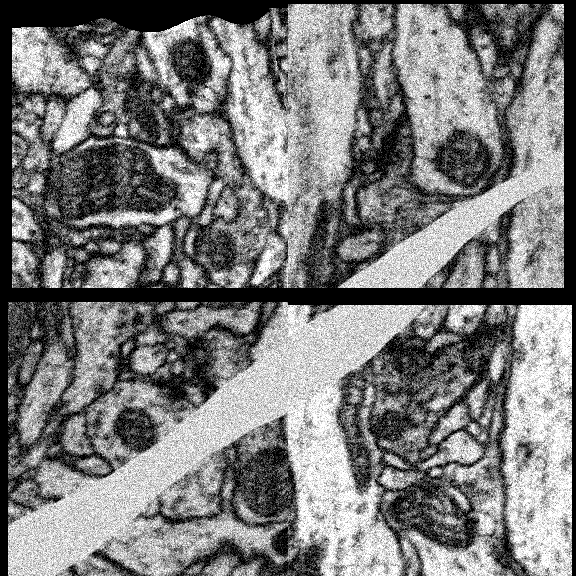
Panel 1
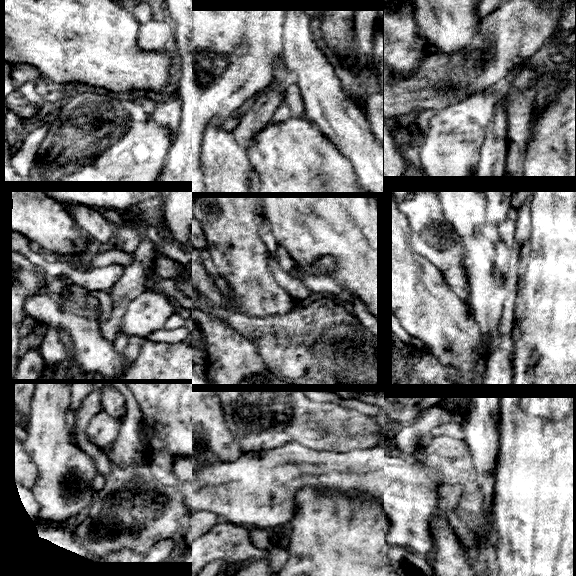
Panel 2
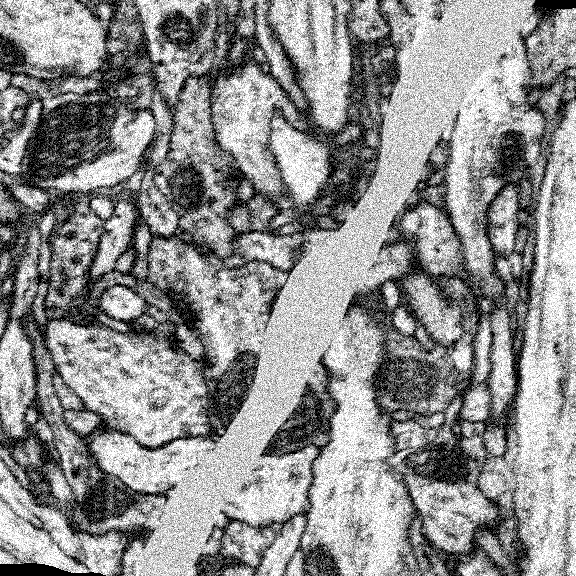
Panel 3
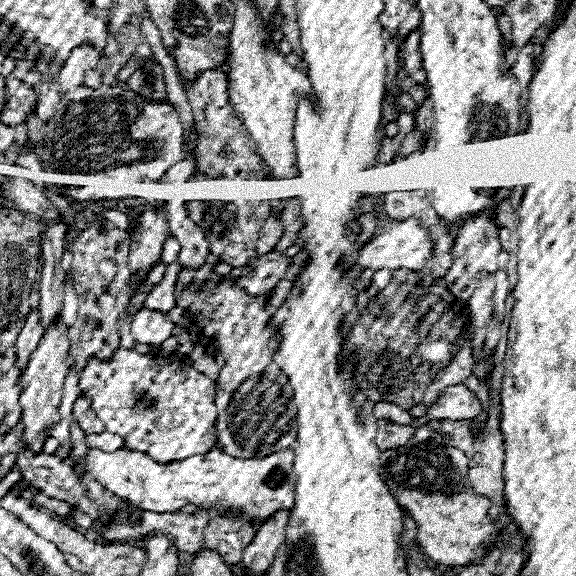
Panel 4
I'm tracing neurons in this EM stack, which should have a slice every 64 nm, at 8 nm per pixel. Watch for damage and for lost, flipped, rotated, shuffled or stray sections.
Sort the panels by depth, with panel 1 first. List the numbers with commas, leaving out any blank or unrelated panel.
1, 4, 3, 2

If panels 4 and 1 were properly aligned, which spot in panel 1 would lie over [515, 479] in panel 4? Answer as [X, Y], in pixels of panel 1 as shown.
[514, 525]

